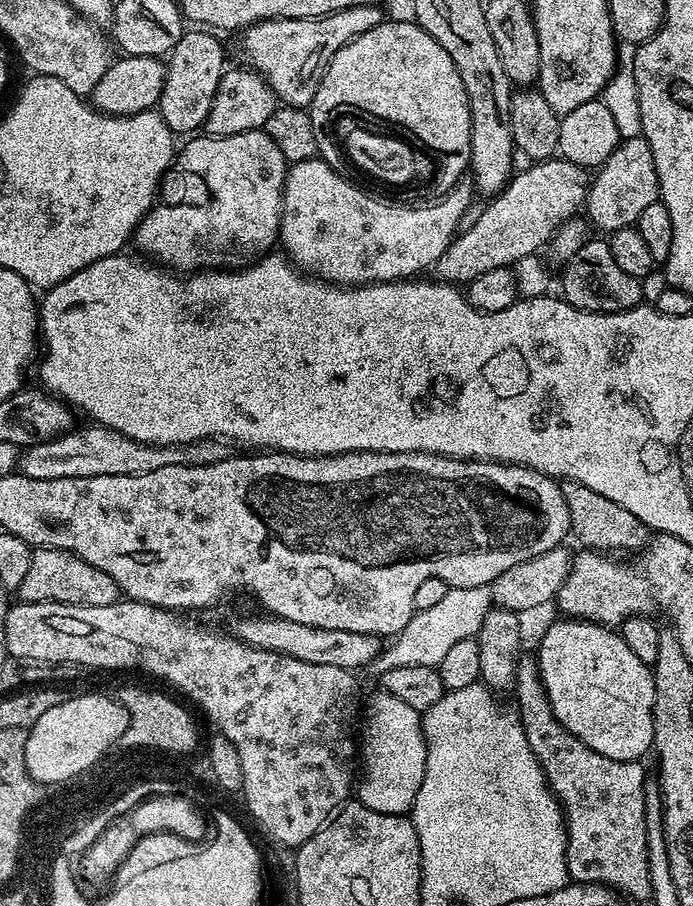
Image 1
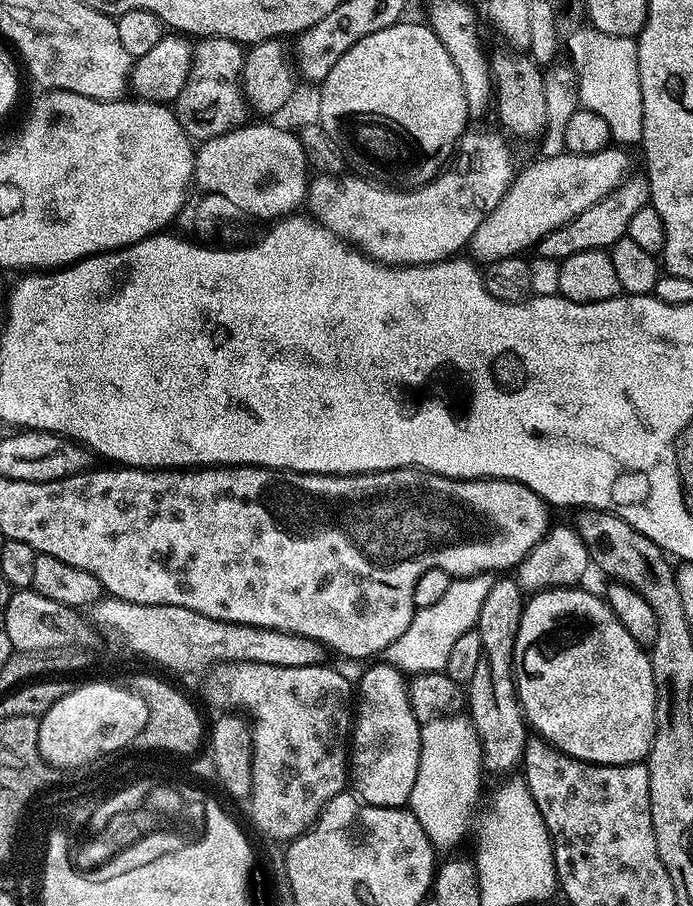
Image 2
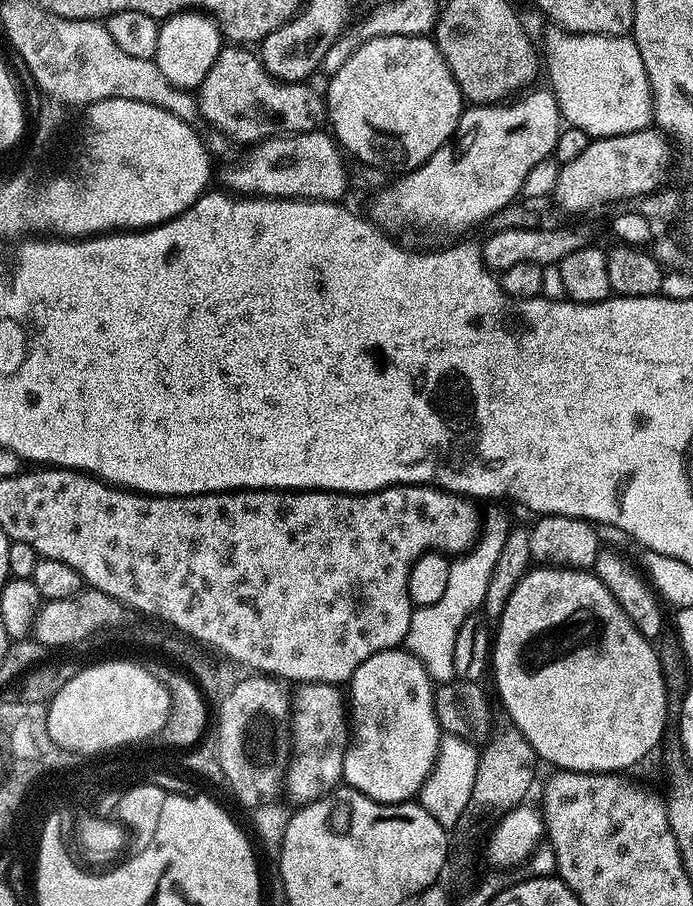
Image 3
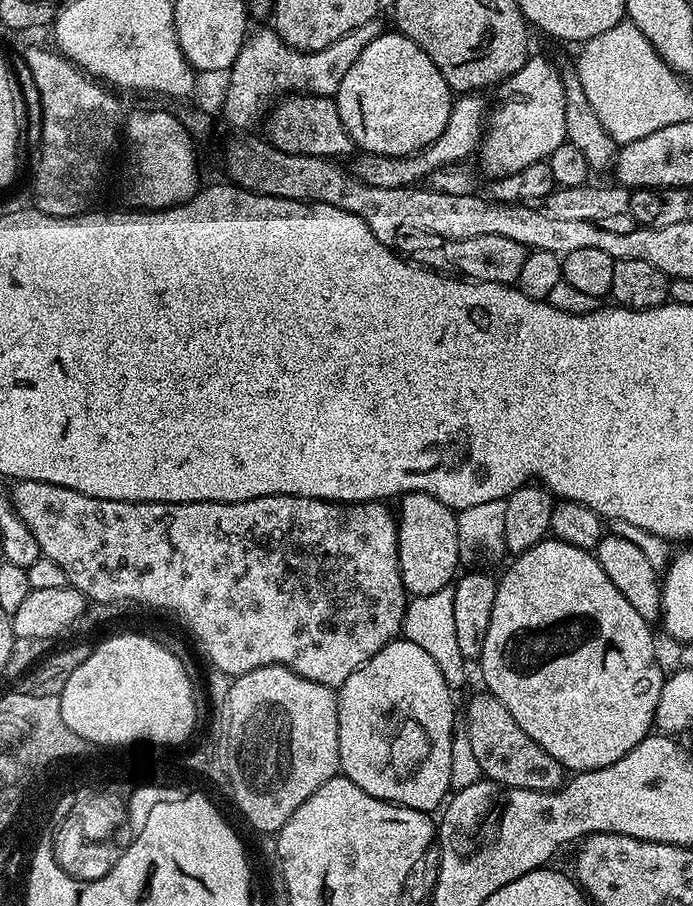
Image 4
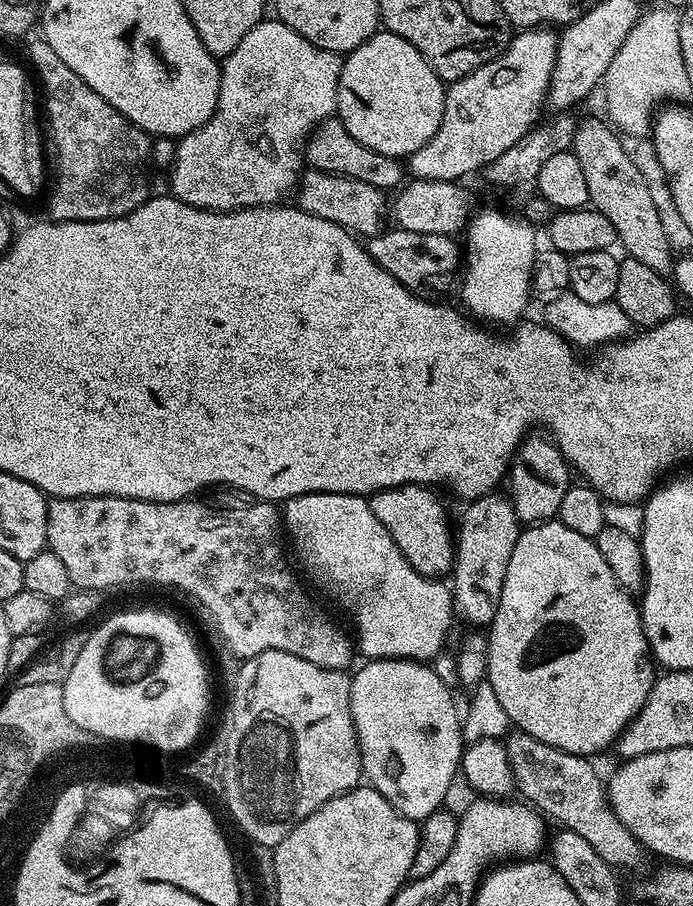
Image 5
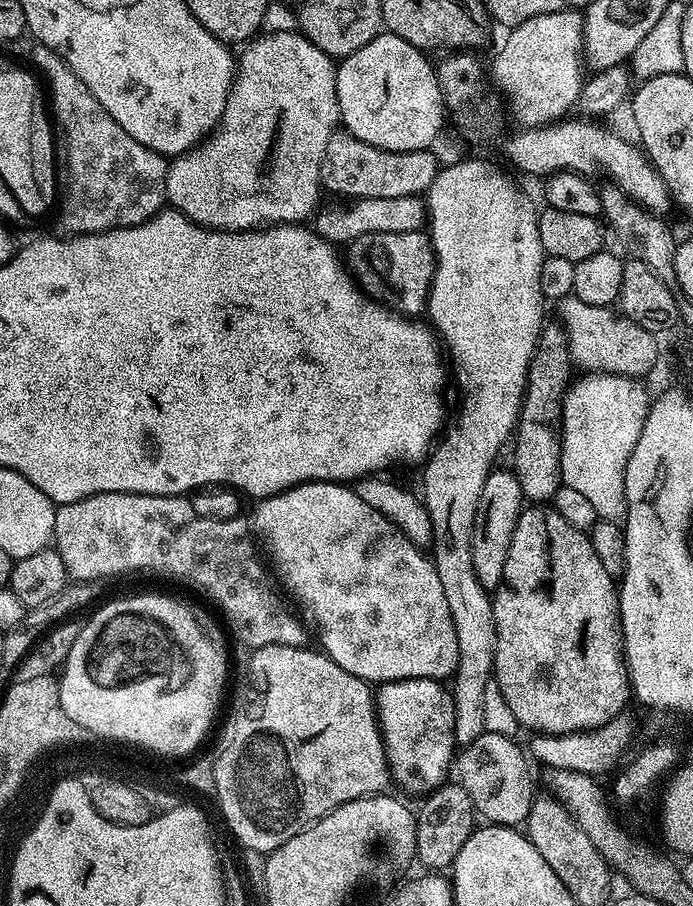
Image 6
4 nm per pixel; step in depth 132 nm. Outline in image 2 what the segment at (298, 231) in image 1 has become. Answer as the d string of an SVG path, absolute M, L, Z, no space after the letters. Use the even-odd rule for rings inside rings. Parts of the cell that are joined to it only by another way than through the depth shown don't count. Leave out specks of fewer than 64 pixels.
M475 126L465 128L460 136L458 151L447 167L436 175L436 179L428 181L427 184L409 187L407 190L381 186L360 174L317 175L308 188L307 207L312 207L311 215L330 231L339 233L380 264L433 264L455 257L459 248L469 247L474 230L478 230L490 210L494 210L494 206L502 202L518 173L518 165L516 166L516 160L512 157L512 148L508 145L509 137L503 131L500 132Z

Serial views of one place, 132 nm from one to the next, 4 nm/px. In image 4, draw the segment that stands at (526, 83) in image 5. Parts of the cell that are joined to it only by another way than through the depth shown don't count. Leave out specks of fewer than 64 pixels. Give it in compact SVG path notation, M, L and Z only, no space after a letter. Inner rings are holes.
M480 94L461 95L453 103L446 130L442 130L442 134L438 134L438 138L434 138L434 142L430 142L430 146L426 146L422 152L415 152L412 156L387 156L364 152L356 168L354 167L355 175L359 176L360 181L368 186L393 184L395 187L411 188L424 181L431 171L467 161L468 155L471 152L473 155L479 149L486 131L486 108L484 112L482 97L483 95Z

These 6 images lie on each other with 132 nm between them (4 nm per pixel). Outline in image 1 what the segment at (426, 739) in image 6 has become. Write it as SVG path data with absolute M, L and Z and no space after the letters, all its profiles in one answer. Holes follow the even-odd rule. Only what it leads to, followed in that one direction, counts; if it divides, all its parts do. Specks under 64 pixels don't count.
M383 690L377 693L368 704L368 717L364 720L358 800L370 810L378 810L378 814L402 816L411 813L418 786L422 786L422 778L426 774L428 747L424 741L422 716L394 694Z

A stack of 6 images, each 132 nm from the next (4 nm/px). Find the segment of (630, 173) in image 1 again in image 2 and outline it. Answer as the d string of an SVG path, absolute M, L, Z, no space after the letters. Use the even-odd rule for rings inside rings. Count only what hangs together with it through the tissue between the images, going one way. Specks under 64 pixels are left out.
M631 175L623 184L614 189L606 198L594 202L590 210L578 214L569 224L558 230L550 230L534 247L535 255L551 260L562 261L570 258L570 254L582 254L582 250L611 249L622 237L628 234L630 218L638 214L638 210L649 207L648 181L643 175Z

